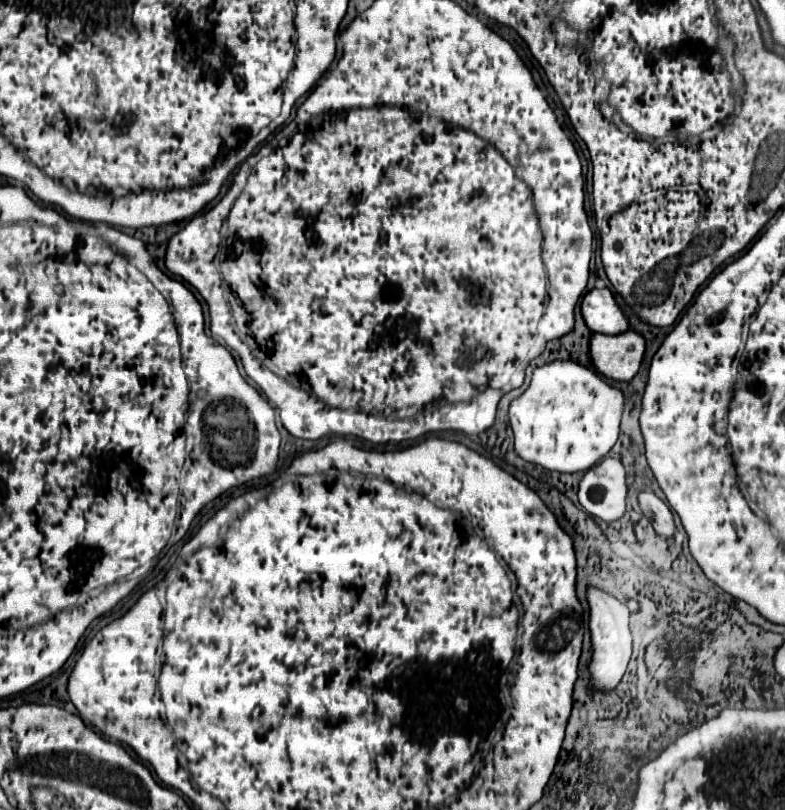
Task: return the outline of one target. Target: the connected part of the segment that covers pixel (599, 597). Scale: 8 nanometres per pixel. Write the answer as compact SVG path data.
M591 588L587 592L589 606L591 606L591 642L593 642L593 662L591 670L591 686L595 690L611 690L619 684L621 676L625 674L627 662L631 658L631 632L629 632L629 610L617 602L613 596Z

